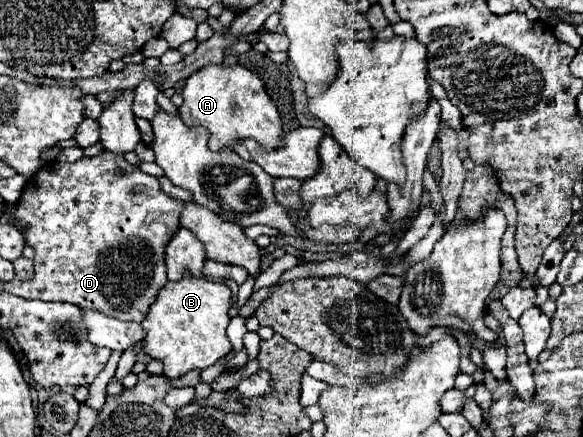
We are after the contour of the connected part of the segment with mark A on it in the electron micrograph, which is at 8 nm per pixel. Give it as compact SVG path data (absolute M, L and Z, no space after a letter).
M208 64L208 68L196 70L186 78L182 98L184 102L178 112L184 124L188 124L190 128L208 128L210 150L222 150L232 146L236 140L246 138L258 140L264 148L278 148L282 144L282 122L274 102L264 88L264 82L256 78L252 70L240 64Z

